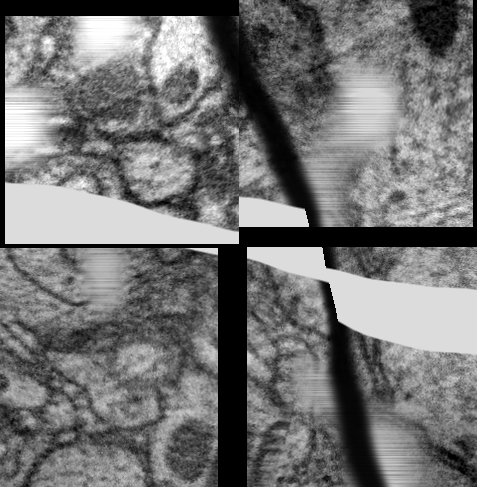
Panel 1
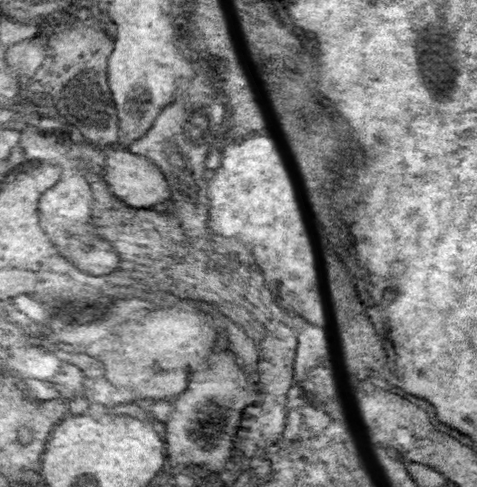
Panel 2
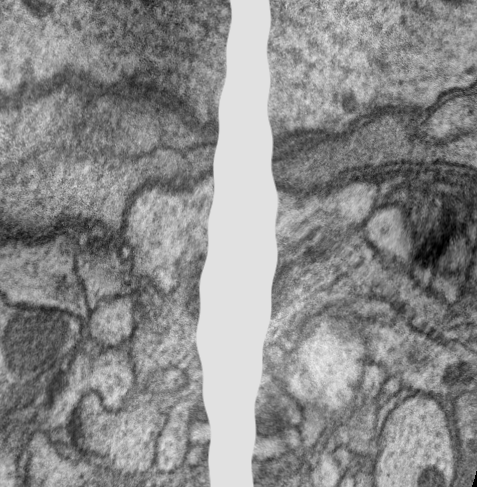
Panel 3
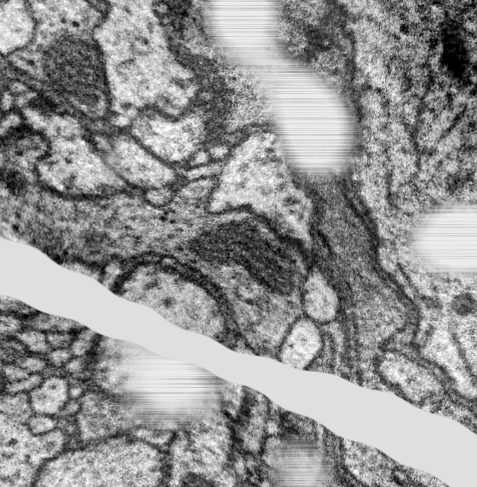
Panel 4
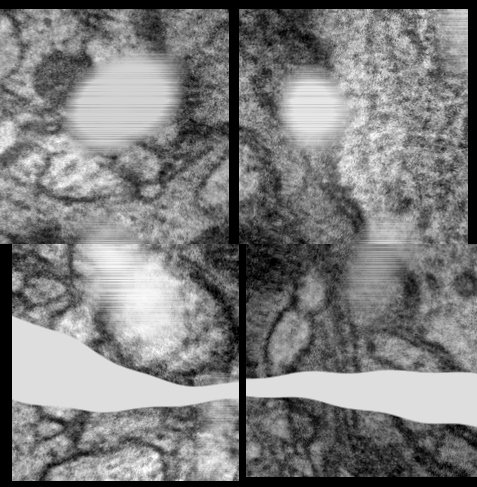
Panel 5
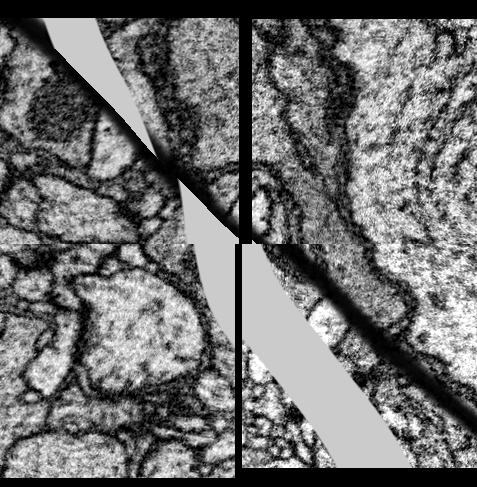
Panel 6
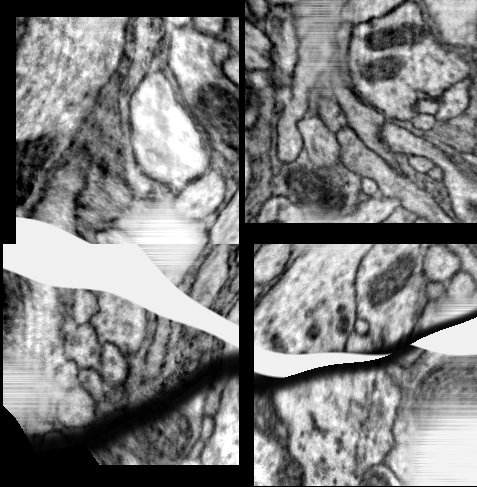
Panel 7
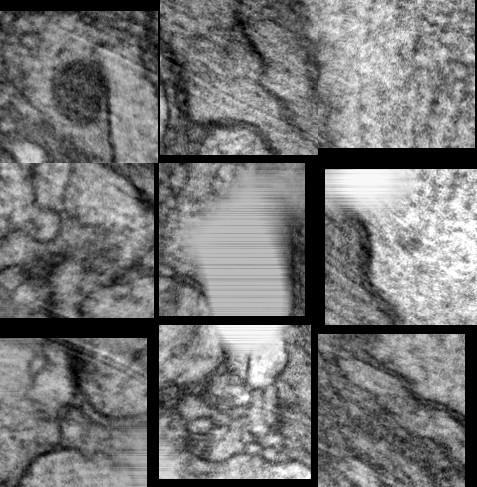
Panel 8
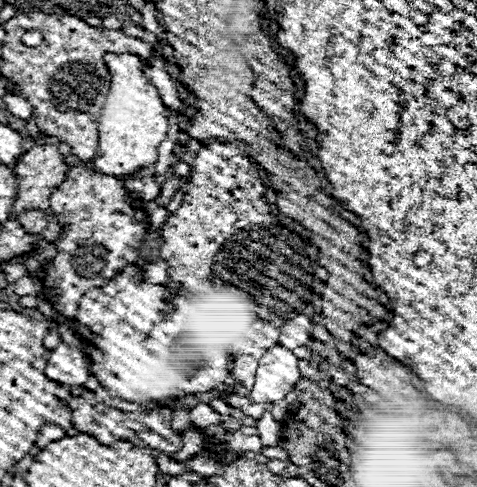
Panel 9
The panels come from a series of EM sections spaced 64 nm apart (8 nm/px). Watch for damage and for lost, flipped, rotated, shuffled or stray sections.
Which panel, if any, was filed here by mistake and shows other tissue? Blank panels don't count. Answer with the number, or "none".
7

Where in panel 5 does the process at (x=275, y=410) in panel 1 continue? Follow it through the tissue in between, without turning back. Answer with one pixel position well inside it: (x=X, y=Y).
(x=207, y=474)

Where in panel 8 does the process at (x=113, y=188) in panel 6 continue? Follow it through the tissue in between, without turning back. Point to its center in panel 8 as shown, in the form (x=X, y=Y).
(x=147, y=180)

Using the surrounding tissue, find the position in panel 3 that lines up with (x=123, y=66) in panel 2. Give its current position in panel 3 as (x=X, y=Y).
(x=26, y=289)

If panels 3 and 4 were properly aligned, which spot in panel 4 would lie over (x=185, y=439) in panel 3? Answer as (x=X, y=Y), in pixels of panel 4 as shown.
(x=18, y=335)

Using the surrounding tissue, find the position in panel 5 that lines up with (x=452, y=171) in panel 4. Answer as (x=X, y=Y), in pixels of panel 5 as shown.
(x=456, y=156)

